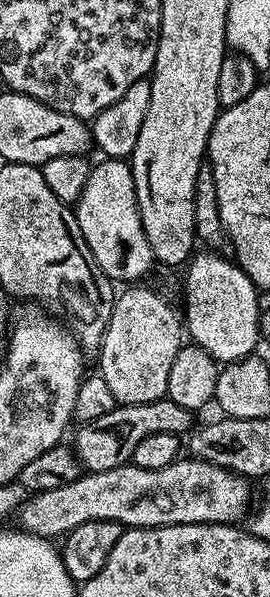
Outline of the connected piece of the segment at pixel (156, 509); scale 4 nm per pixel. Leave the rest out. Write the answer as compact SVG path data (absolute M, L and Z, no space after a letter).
M178 459L162 469L144 469L126 463L111 471L86 472L77 477L75 483L55 487L55 491L32 494L17 510L16 524L36 537L61 539L88 521L117 521L130 529L240 522L240 517L244 518L250 508L250 482L241 474L218 465L185 460Z

